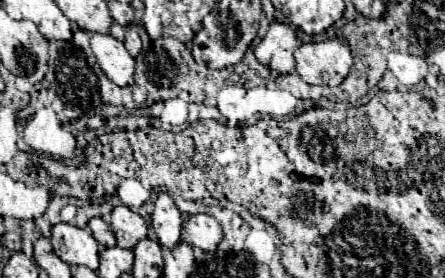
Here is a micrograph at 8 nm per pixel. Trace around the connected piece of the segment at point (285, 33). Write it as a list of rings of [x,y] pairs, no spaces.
[[[273,21],[267,35],[255,47],[255,57],[259,63],[279,73],[291,73],[295,71],[293,51],[299,45],[301,45],[301,39],[297,37],[295,29],[289,23]]]

